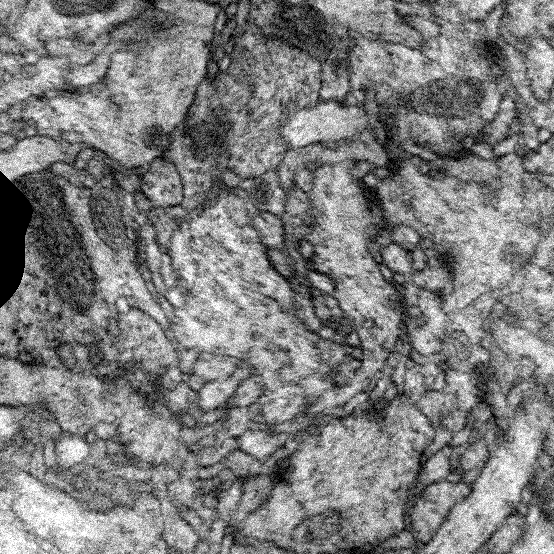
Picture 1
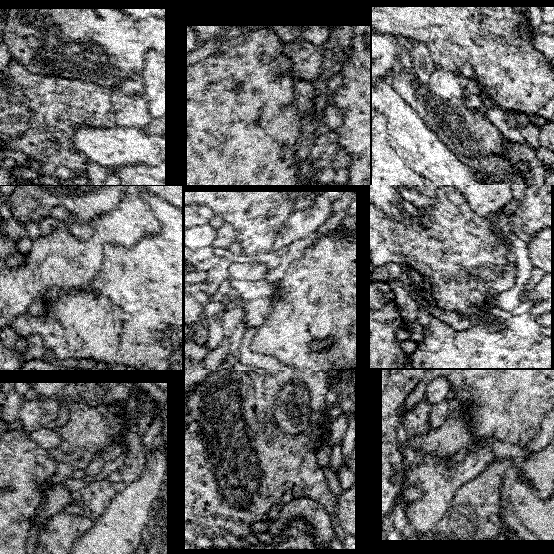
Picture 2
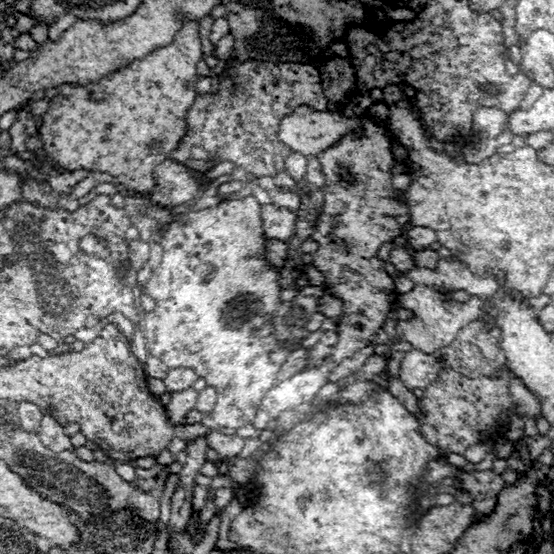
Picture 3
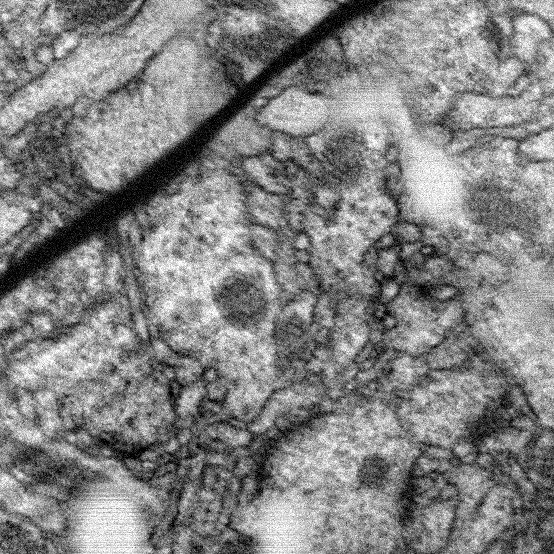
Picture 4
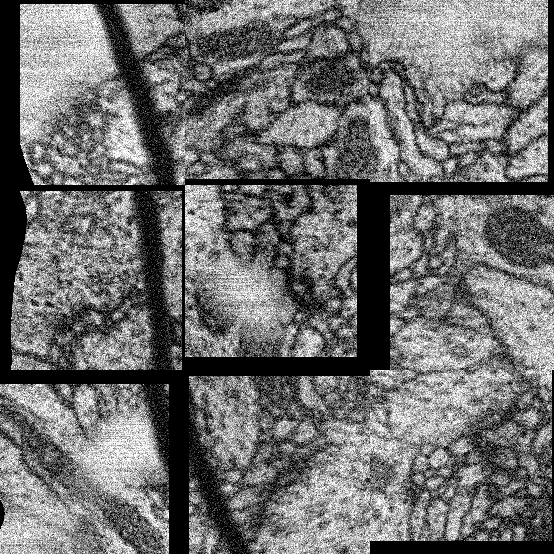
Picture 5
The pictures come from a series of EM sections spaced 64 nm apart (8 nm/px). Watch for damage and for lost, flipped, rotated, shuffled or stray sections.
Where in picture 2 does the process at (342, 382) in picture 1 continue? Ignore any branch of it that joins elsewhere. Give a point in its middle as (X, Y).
(306, 198)

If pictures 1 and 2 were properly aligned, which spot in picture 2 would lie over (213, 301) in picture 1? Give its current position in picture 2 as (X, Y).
(217, 161)

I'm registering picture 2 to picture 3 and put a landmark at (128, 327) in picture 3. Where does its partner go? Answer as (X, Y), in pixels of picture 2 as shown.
(318, 508)

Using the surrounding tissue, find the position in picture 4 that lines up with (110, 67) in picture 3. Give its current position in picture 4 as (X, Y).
(115, 83)

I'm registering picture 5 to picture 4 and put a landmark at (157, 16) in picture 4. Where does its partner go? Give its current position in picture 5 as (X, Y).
(140, 29)

